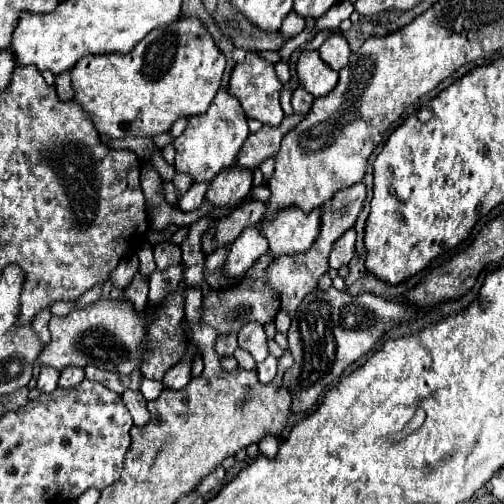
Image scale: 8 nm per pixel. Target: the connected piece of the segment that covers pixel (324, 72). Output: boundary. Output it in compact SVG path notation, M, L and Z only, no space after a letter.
M307 50L299 56L299 84L315 98L327 96L337 84L337 72L331 70L317 54L317 50Z

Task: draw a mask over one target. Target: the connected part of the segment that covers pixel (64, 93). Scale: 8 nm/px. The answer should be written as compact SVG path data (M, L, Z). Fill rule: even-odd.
M69 72L57 76L55 90L59 94L59 100L71 100L75 96L75 90L73 90L73 84L71 84L71 74Z

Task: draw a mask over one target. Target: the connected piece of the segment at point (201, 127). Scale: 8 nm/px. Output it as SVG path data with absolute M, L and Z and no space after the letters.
M219 89L209 110L201 116L191 116L183 134L173 140L176 152L174 167L193 176L196 182L213 180L222 168L234 164L249 133L241 104L227 90Z

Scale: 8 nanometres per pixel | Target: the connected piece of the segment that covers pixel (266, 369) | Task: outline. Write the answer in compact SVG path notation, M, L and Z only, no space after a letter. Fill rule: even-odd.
M269 354L263 362L257 364L257 374L259 374L259 380L261 380L263 384L271 382L273 376L275 376L275 372L277 372L277 358L271 356L271 354Z

